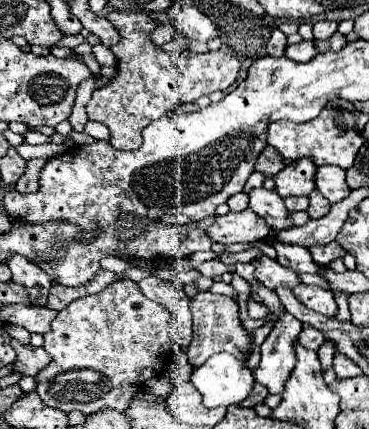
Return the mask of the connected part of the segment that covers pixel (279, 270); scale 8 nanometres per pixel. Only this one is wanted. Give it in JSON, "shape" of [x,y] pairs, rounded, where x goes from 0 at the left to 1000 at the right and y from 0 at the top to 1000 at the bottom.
{"shape":[[[702,597],[686,606],[691,620],[691,643],[713,657],[713,667],[724,667],[729,676],[745,676],[751,667],[772,662],[772,667],[805,667],[816,653],[794,629],[772,629],[772,620],[751,615],[740,601],[724,597]]]}

